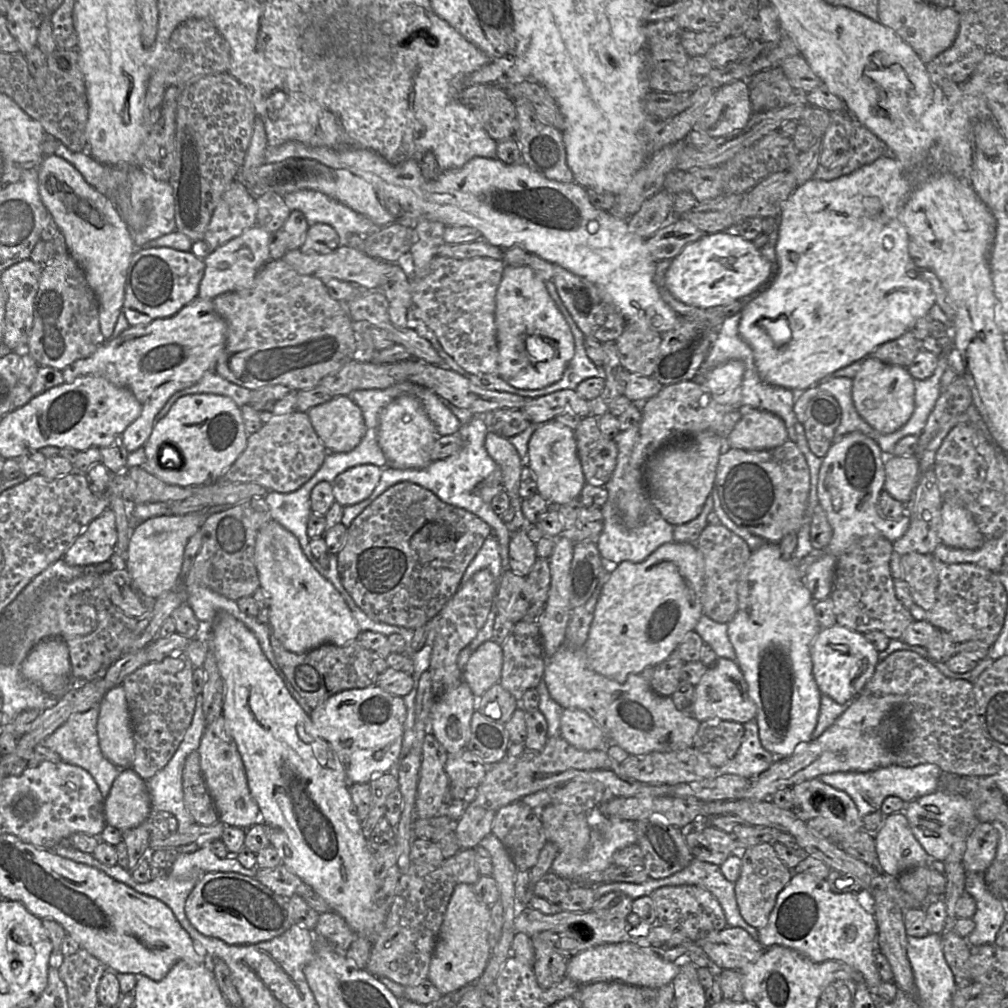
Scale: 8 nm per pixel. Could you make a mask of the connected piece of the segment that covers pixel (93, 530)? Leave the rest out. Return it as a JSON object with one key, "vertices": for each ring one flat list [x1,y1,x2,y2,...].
{"vertices":[[108,507,80,533,63,560,70,566,98,565,112,557,116,543,115,516]]}

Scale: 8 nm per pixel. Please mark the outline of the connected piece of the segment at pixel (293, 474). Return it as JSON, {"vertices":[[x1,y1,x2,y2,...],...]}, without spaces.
{"vertices":[[307,412,280,416,248,436,247,446,220,480,255,483,268,492,290,493,304,485,322,466,327,449,316,434]]}

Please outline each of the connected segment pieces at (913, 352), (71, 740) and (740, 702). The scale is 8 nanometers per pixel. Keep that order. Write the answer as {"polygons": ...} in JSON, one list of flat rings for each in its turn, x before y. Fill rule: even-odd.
{"polygons":[[[907,331,899,338,882,344,869,357,888,365,908,368,921,349,919,342,911,331]],[[97,703,86,712,71,715,63,725,45,738,41,744,56,752,62,761,79,766,90,773,102,796,106,799,122,769,107,760,101,751,97,733,99,712,100,705]],[[718,658,694,686,694,706,692,716,699,722,709,719,746,722,756,719,756,705,748,693,748,687,743,674,736,663,726,658]]]}

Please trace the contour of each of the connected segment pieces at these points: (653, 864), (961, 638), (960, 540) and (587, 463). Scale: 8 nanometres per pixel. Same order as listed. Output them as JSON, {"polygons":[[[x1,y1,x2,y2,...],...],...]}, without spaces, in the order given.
{"polygons":[[[635,822,637,844,644,857,644,869,651,879,663,879,686,868,695,858,681,829,660,822]],[[932,557,938,587,933,608,927,611,927,621,947,633,955,644,981,641,991,647,1003,627,1007,609,1007,594,998,576,972,563,946,564]],[[946,501,942,504,938,536,941,544,967,550,978,549,985,541,970,513,963,507]],[[591,415,581,419,574,435,586,483,605,486,616,467,616,443,600,431,598,418]]]}

